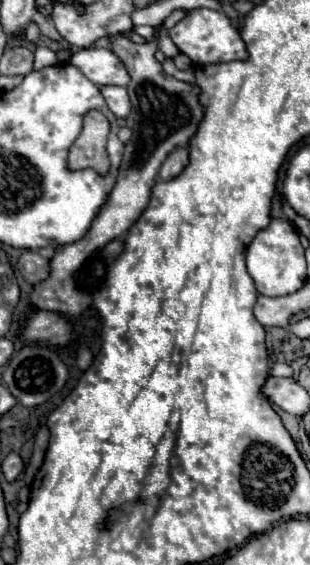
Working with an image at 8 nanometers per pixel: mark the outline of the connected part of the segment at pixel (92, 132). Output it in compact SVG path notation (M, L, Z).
M89 110L83 118L83 130L69 150L69 168L71 170L91 168L97 174L107 176L109 172L109 158L105 150L107 134L109 134L107 118L97 110Z

